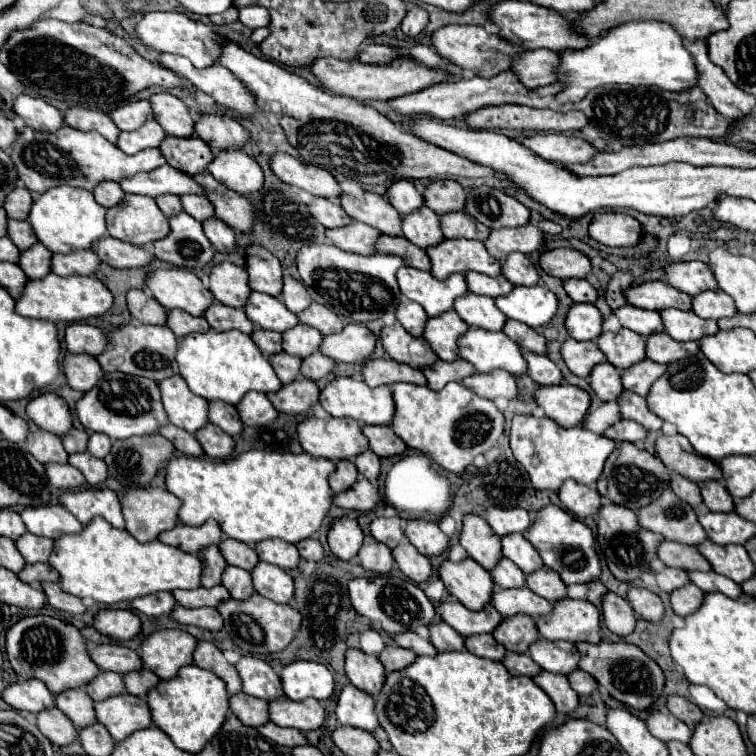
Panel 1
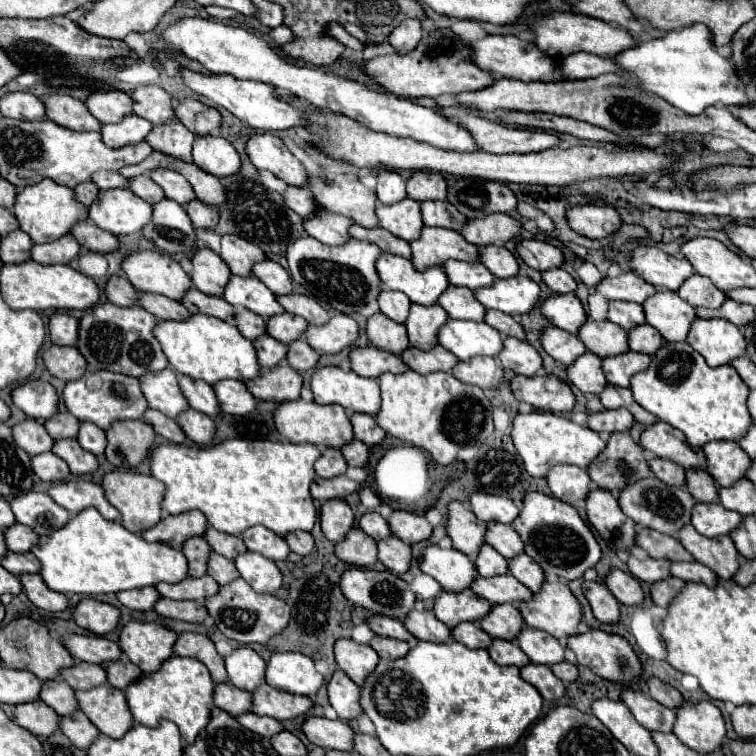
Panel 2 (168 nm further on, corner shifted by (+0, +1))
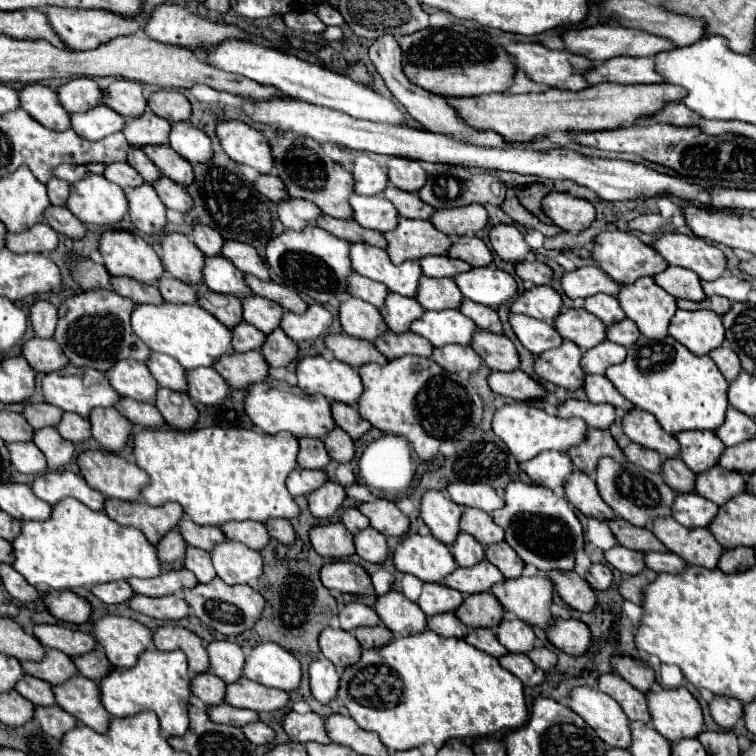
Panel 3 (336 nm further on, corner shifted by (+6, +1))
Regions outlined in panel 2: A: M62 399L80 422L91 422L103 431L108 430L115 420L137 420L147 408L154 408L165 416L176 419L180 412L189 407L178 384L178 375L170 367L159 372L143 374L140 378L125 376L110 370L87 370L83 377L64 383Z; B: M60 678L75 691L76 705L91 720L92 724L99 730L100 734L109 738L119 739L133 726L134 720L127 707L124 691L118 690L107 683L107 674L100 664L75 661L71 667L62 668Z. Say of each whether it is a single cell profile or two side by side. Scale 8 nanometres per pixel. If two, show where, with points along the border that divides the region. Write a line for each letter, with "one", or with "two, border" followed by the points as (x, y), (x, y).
A: two, border (138, 378), (139, 389), (148, 406)
B: two, border (106, 683), (89, 689), (77, 689), (75, 691)

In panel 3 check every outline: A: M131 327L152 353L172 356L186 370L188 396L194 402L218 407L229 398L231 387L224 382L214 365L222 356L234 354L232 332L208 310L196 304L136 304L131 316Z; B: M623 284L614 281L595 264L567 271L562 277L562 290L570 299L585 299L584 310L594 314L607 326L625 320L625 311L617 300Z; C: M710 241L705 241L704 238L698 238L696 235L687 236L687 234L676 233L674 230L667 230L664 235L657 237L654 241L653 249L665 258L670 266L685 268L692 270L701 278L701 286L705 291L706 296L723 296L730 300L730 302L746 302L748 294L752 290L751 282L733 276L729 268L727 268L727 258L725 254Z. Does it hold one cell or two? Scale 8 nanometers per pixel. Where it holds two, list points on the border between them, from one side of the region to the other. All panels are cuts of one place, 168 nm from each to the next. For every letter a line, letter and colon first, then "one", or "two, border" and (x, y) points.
A: two, border (213, 367), (202, 366), (186, 371)
B: two, border (616, 297), (602, 292), (594, 293), (584, 298)
C: two, border (729, 273), (726, 272), (721, 277), (716, 277), (712, 280), (701, 281)

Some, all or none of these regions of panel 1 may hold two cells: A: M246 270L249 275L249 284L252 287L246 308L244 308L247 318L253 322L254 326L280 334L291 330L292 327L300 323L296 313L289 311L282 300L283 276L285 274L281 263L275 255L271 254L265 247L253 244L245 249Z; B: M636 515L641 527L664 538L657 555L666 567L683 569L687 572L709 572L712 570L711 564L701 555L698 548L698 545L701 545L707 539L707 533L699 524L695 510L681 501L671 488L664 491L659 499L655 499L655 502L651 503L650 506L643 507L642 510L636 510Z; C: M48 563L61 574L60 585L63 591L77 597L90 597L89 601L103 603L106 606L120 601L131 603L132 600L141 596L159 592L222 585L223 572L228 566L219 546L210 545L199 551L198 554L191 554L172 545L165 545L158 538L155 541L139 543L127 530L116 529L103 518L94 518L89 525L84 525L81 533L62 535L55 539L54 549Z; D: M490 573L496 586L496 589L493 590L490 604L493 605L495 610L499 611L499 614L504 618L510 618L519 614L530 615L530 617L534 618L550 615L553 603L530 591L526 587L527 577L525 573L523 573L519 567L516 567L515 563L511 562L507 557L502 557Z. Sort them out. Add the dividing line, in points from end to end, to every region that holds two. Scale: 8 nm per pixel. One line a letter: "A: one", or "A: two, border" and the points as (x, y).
A: two, border (252, 291), (259, 290), (281, 298)
B: two, border (664, 540), (681, 542), (697, 547)
C: two, border (197, 555), (201, 558), (203, 565), (200, 577), (201, 585)
D: two, border (525, 587), (510, 588), (496, 588)

